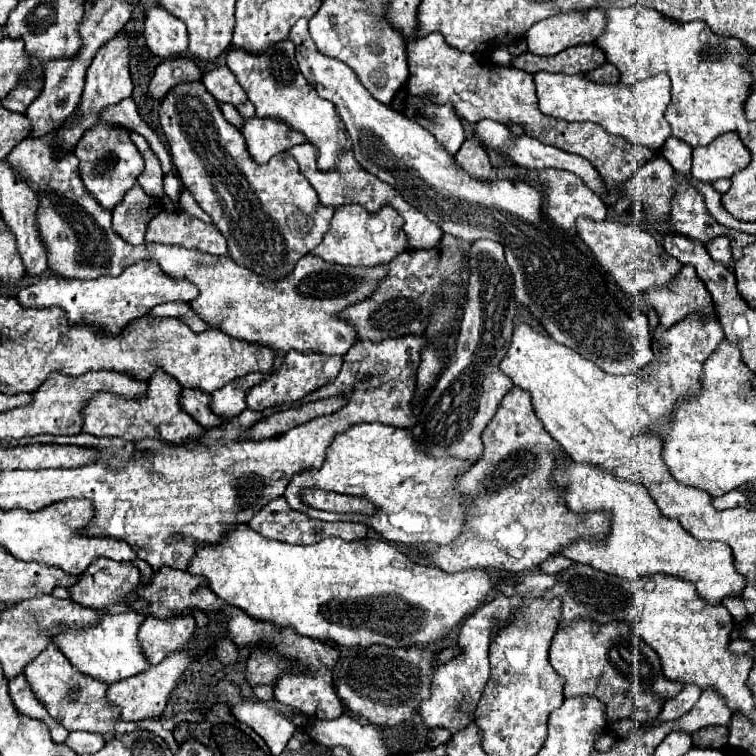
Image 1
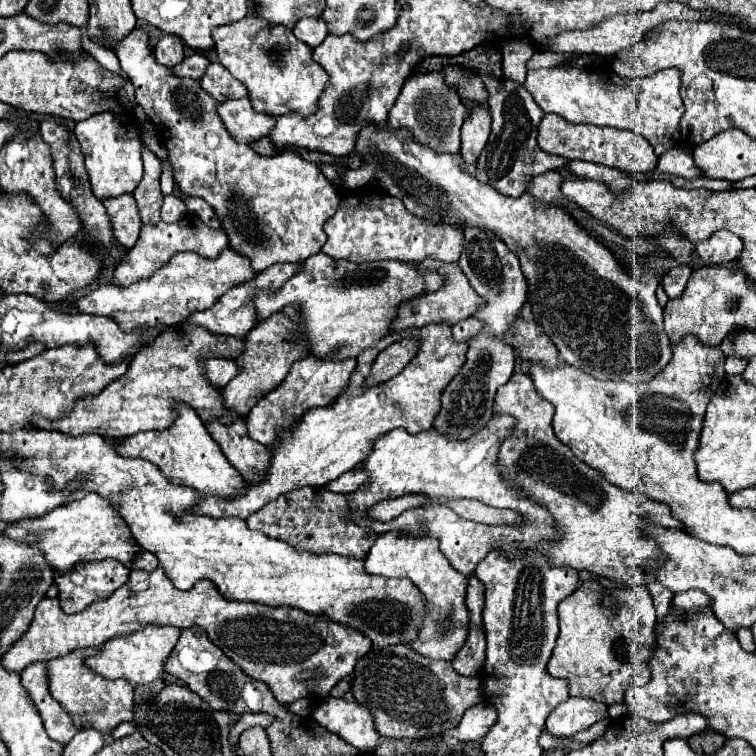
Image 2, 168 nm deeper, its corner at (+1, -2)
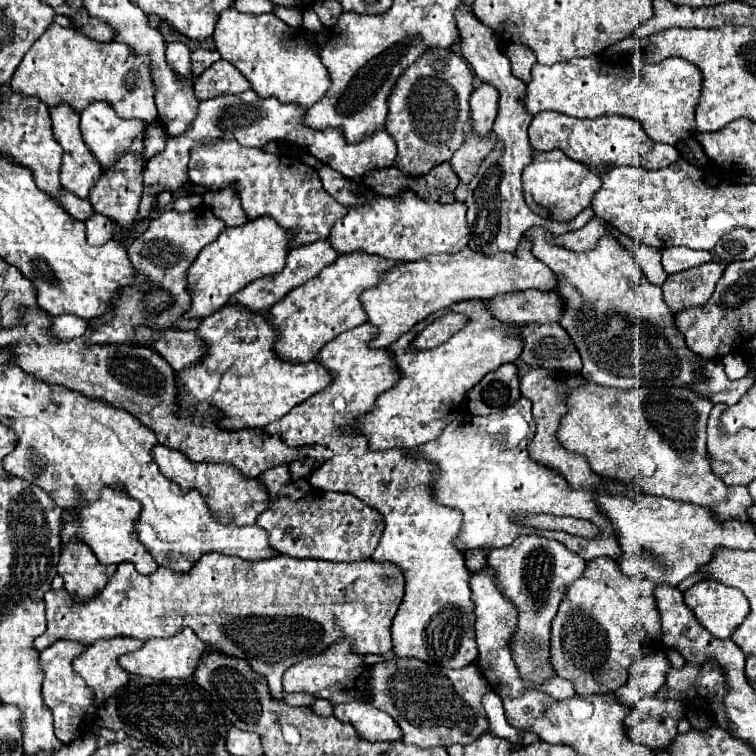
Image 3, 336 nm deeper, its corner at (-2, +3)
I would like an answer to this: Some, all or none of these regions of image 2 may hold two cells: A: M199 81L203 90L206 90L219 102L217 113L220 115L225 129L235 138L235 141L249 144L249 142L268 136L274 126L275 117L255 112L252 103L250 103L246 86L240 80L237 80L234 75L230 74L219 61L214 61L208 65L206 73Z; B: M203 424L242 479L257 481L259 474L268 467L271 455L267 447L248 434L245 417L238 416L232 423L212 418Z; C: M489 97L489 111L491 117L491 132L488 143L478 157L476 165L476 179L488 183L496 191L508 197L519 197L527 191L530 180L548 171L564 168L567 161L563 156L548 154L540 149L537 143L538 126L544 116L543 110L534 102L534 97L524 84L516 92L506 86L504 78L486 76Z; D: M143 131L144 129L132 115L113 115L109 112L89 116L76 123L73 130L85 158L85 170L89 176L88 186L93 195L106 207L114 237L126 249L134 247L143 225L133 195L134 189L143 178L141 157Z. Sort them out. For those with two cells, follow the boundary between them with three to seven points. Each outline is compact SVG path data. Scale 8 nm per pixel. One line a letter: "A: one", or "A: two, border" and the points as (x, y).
A: two, border (247, 97), (230, 98), (219, 103)
B: one
C: one
D: two, border (132, 193), (122, 193), (113, 197), (107, 197), (102, 201)

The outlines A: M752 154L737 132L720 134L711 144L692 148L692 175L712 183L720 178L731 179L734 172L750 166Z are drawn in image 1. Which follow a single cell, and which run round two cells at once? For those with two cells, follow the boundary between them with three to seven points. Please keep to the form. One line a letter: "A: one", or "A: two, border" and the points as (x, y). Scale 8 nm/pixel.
A: one

